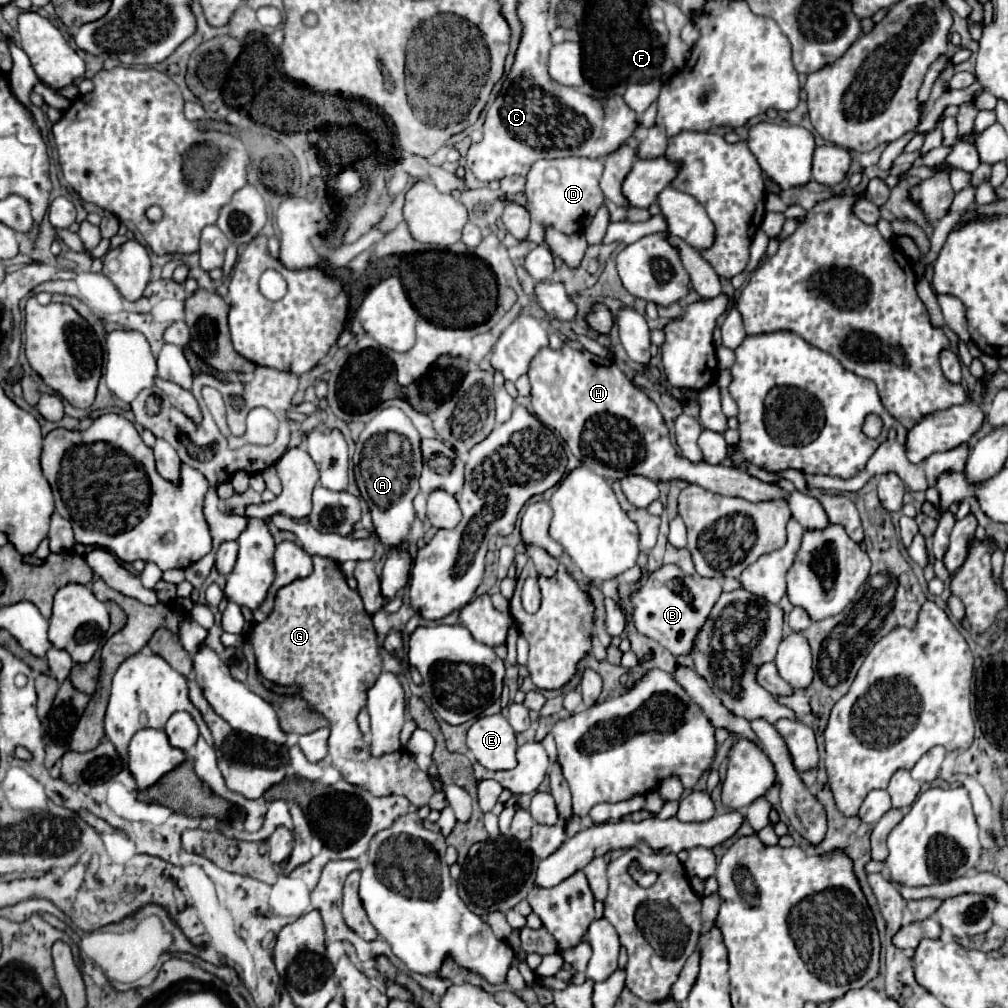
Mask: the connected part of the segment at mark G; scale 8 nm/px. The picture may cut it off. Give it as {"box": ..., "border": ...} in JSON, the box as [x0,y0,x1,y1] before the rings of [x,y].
{"box":[250,557,434,807],"border":[[[312,557],[314,571],[306,579],[296,579],[290,585],[284,585],[274,599],[272,613],[262,621],[254,625],[250,643],[254,647],[258,671],[264,679],[276,683],[276,685],[294,685],[300,689],[300,697],[306,701],[306,705],[320,713],[330,727],[330,739],[328,739],[328,755],[332,765],[344,775],[344,779],[352,785],[360,785],[362,789],[374,793],[374,795],[404,795],[408,797],[416,807],[428,805],[430,797],[434,795],[434,787],[428,779],[428,773],[420,771],[418,765],[408,757],[404,751],[386,753],[382,757],[372,757],[372,751],[368,749],[368,743],[362,737],[362,731],[358,729],[358,713],[366,705],[366,693],[376,683],[380,671],[382,671],[382,655],[378,647],[378,635],[372,625],[372,615],[364,613],[364,603],[360,601],[358,591],[352,591],[346,583],[346,577],[340,569],[340,565],[330,557]]]}

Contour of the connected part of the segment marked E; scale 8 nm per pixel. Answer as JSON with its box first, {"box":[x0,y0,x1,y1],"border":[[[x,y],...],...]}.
{"box":[466,713,516,771],"border":[[[500,713],[480,717],[468,729],[466,745],[474,761],[490,771],[516,767],[516,735],[508,719]]]}

